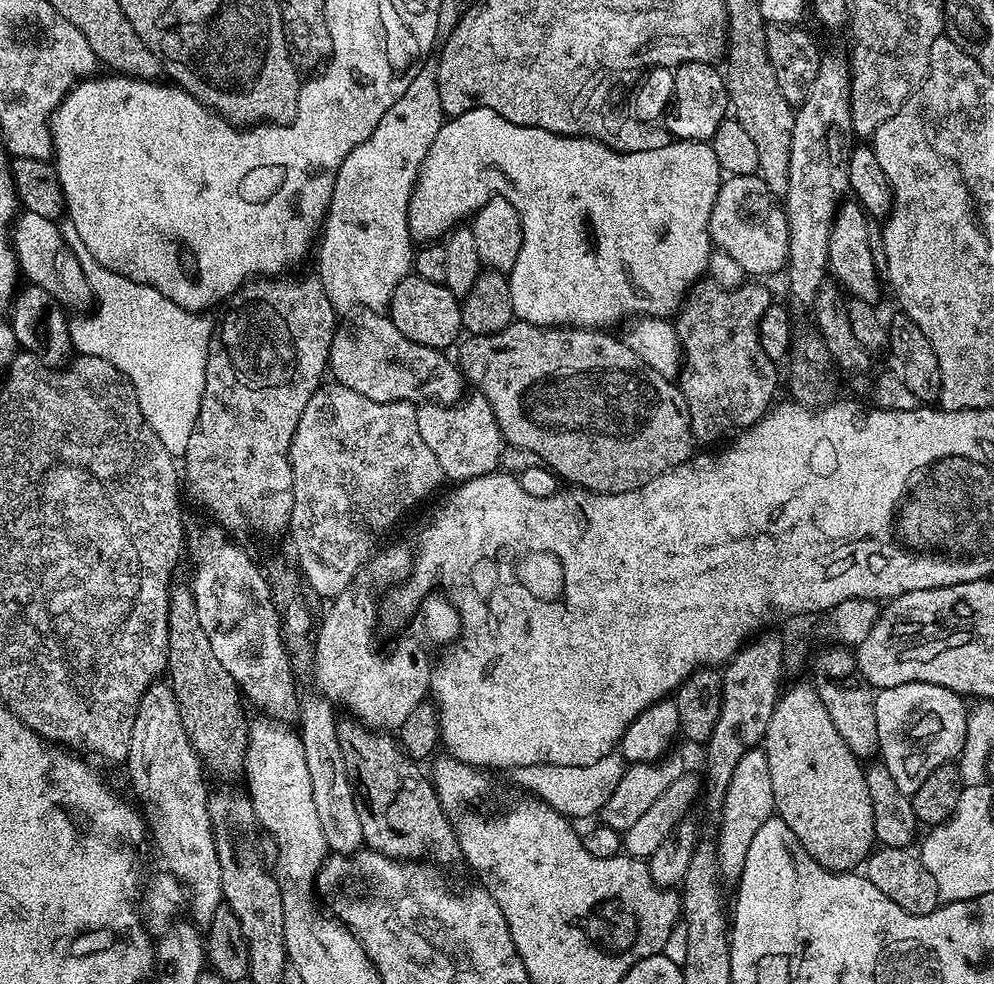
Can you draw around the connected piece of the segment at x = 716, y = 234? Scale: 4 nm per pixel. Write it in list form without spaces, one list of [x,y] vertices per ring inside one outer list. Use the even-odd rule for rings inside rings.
[[[732,174],[729,178],[721,179],[720,189],[716,192],[714,203],[711,205],[712,213],[707,213],[708,234],[711,243],[717,249],[725,252],[745,273],[753,272],[753,277],[764,278],[760,276],[772,276],[775,272],[782,273],[789,267],[788,251],[788,229],[780,226],[777,232],[772,232],[772,224],[768,219],[772,216],[773,193],[770,191],[767,182],[759,174]]]

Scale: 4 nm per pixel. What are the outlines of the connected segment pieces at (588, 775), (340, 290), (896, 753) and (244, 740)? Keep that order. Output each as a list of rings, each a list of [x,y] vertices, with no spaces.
[[[613,754],[598,758],[598,762],[590,762],[586,766],[558,766],[557,764],[535,764],[534,766],[518,766],[511,769],[510,776],[525,793],[531,794],[549,804],[554,810],[569,818],[576,816],[595,817],[600,807],[614,794],[618,782],[622,782],[626,771],[623,756]]]
[[[419,69],[415,75],[416,88],[412,92],[404,88],[389,103],[378,122],[380,132],[368,136],[372,144],[363,140],[364,148],[359,144],[354,146],[336,172],[332,197],[318,236],[318,279],[337,310],[383,309],[392,298],[392,289],[412,268],[414,241],[408,235],[406,215],[410,188],[407,183],[404,185],[408,160],[424,159],[434,134],[438,134],[446,119],[433,69]]]
[[[911,680],[898,686],[881,688],[874,696],[874,714],[878,722],[878,749],[879,759],[890,770],[890,778],[898,784],[898,790],[912,793],[918,790],[930,770],[940,764],[949,763],[959,757],[960,747],[966,738],[966,718],[968,708],[965,697],[958,695],[954,690],[946,690],[946,686],[938,686],[930,682]]]
[[[187,583],[178,584],[168,593],[167,675],[170,677],[172,693],[182,710],[182,726],[186,726],[190,742],[196,748],[201,761],[211,771],[213,768],[216,772],[239,773],[244,762],[244,750],[248,747],[248,724],[244,720],[244,708],[240,705],[242,693],[234,678],[230,678],[226,666],[222,666],[222,662],[218,662],[218,657],[214,655],[214,646],[210,646],[210,638],[196,613],[191,587]]]

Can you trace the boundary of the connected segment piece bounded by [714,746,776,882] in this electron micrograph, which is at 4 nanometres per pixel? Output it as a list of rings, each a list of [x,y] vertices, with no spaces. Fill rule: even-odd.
[[[755,746],[749,748],[748,752],[738,758],[738,766],[734,766],[734,774],[730,778],[730,786],[726,790],[724,804],[721,806],[718,819],[720,819],[720,833],[714,836],[716,841],[716,853],[718,854],[718,866],[720,875],[725,881],[735,882],[740,879],[742,866],[746,862],[746,850],[754,847],[752,839],[756,836],[756,831],[767,822],[773,819],[776,807],[774,806],[774,785],[770,783],[770,766],[764,753],[763,747]]]

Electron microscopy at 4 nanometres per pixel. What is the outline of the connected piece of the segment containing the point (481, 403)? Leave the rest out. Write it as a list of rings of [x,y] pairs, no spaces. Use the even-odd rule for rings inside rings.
[[[479,394],[465,395],[454,404],[424,402],[417,407],[418,434],[430,446],[438,466],[452,482],[463,482],[487,472],[497,471],[502,445],[502,428],[497,413],[488,404],[488,399]]]

